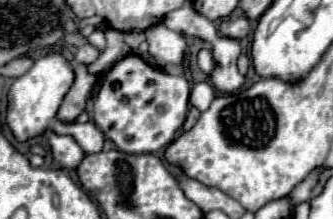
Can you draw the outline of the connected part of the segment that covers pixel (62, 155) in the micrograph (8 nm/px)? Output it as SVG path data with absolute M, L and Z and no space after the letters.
M47 129L47 137L49 137L49 145L51 145L51 153L53 159L57 163L61 163L65 169L77 169L79 163L83 161L85 153L81 151L81 147L71 139L71 137L63 137L63 135L55 135L53 131Z

